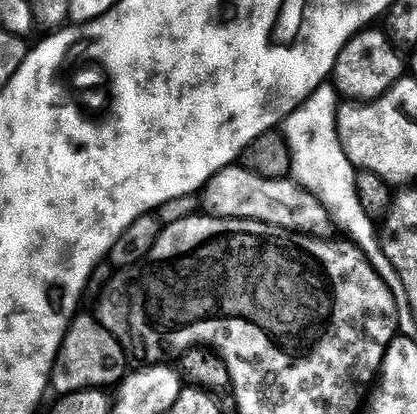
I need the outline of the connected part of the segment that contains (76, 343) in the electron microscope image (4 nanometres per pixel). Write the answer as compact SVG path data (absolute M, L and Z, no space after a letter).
M77 313L69 321L52 369L50 386L60 396L83 390L104 390L108 386L119 387L130 370L130 359L122 344L101 324L95 313L84 313Z

